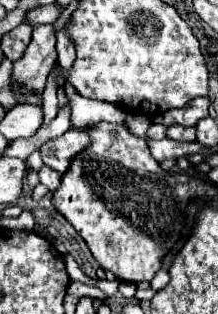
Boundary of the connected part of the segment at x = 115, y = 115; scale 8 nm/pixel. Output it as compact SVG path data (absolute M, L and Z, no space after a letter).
M65 87L65 93L71 101L71 123L75 129L89 129L95 127L101 121L115 123L115 125L125 125L125 109L111 105L111 103L101 103L101 101L91 101L85 97L79 97L73 87Z

